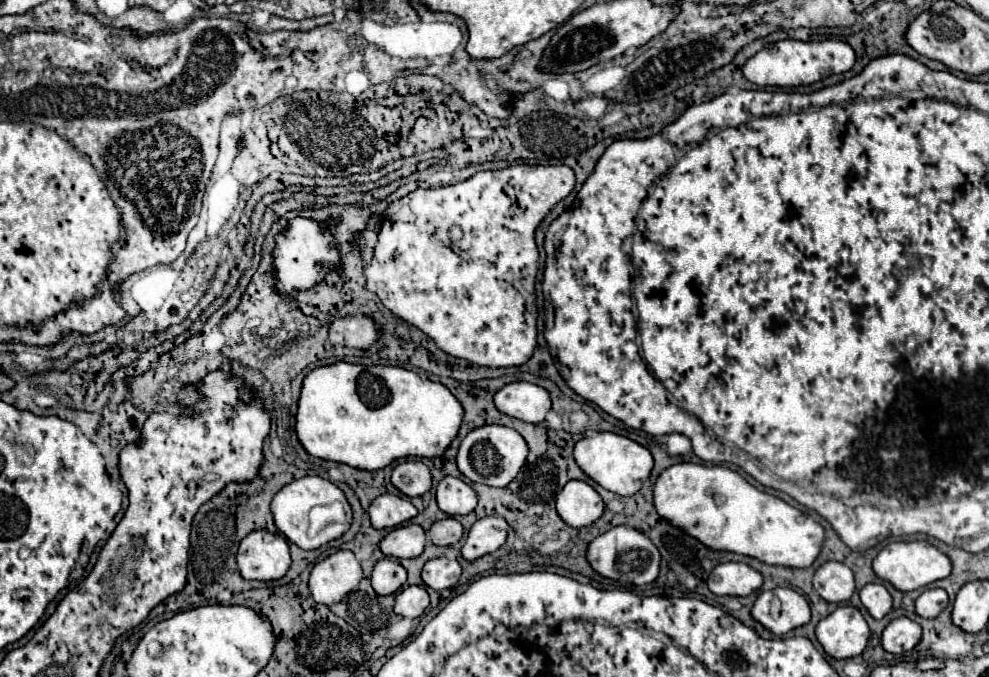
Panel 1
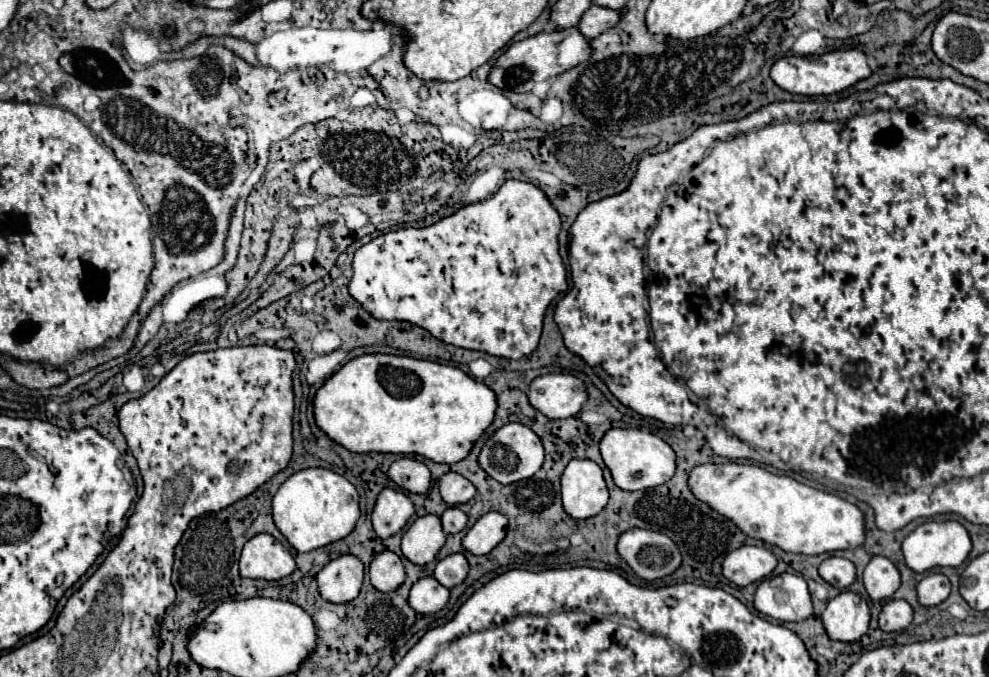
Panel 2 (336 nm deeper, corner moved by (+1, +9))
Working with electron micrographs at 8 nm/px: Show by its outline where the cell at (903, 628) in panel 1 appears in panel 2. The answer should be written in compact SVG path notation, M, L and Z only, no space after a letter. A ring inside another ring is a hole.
M889 599L879 613L879 627L887 633L903 631L913 619L913 609L903 599Z

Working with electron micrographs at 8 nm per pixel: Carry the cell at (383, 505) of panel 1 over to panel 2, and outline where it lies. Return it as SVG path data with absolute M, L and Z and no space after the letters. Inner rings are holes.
M383 489L373 509L373 529L381 539L399 533L415 513L409 497L397 489Z

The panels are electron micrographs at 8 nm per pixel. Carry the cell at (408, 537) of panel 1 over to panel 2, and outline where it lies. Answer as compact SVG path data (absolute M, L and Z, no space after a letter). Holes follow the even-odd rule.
M437 515L419 517L403 535L401 551L415 565L431 563L445 545L445 533Z

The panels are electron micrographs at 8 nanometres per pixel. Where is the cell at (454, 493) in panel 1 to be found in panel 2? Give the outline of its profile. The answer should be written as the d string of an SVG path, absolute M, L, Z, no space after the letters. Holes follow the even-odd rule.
M445 473L441 477L439 485L441 485L441 497L443 497L443 501L447 505L451 505L451 507L471 501L475 497L475 493L477 493L477 489L473 487L473 483L467 481L459 473Z

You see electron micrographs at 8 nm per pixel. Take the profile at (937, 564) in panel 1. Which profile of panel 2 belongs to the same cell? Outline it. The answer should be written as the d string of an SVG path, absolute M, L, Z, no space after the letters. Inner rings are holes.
M925 521L903 541L903 557L909 569L923 573L933 567L957 567L971 553L971 537L967 529L957 521Z

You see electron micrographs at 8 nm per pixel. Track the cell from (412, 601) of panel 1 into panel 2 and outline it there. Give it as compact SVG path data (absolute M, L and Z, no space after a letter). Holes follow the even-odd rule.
M435 577L419 579L409 593L409 605L417 613L437 613L449 601L449 589L443 587Z

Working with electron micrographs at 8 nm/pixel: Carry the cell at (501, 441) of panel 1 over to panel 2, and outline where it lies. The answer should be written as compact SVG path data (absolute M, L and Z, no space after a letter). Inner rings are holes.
M507 423L487 439L487 443L479 455L479 465L495 481L509 485L509 483L533 477L541 469L543 459L545 459L545 451L543 451L541 439L529 427L525 427L521 423Z

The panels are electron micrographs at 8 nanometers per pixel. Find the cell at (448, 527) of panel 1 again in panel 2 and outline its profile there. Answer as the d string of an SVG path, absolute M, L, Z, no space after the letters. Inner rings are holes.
M449 507L441 515L441 523L443 523L443 531L445 533L459 533L467 525L467 515L459 507Z

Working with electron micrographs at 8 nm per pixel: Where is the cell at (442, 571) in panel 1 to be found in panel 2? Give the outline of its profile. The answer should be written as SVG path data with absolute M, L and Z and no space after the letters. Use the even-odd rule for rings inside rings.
M463 553L449 555L449 557L441 559L437 563L437 567L435 567L435 579L441 585L449 587L449 589L453 589L459 583L463 583L465 577L467 577L467 573L469 573L469 563L467 563L467 559L465 559Z

